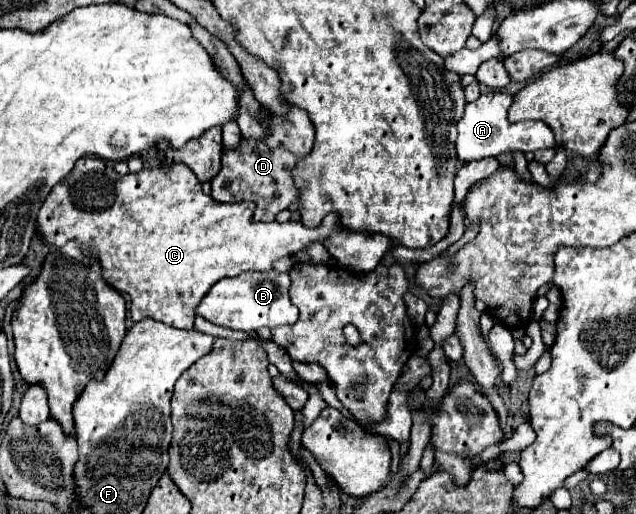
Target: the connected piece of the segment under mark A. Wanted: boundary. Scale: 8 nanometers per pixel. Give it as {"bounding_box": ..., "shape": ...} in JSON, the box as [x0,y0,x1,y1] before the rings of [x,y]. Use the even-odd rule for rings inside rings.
{"bounding_box":[457,91,555,161],"shape":[[[489,91],[481,95],[477,101],[465,105],[465,113],[457,123],[459,135],[457,135],[457,155],[461,161],[479,161],[485,157],[497,157],[499,153],[511,153],[515,149],[527,153],[527,151],[539,151],[555,147],[555,135],[551,133],[549,125],[537,123],[537,121],[521,121],[511,123],[507,121],[507,111],[513,105],[513,95],[503,91]]]}

